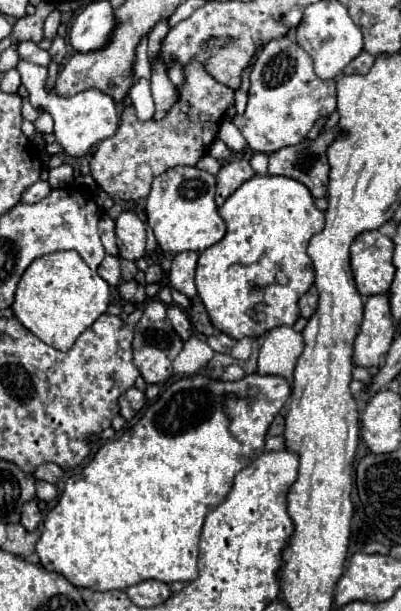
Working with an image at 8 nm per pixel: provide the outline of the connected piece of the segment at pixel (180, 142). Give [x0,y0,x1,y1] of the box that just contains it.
[90,60,234,201]

